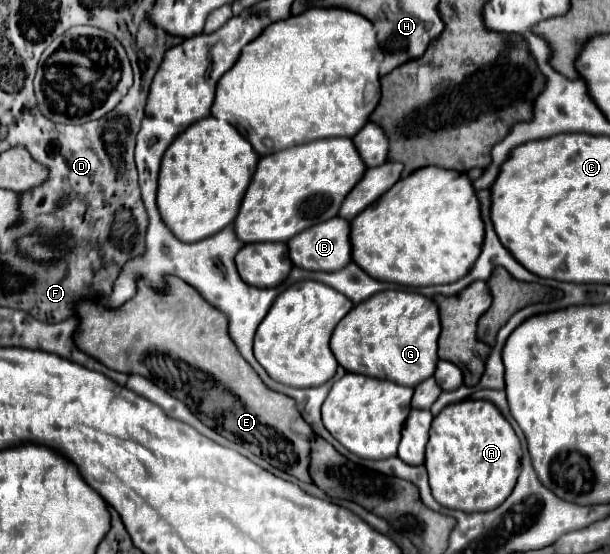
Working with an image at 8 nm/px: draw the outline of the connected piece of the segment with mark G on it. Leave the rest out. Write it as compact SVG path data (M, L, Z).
M382 291L352 307L336 325L330 349L338 363L350 373L416 387L420 381L434 375L438 363L438 335L440 317L432 299L410 291Z

